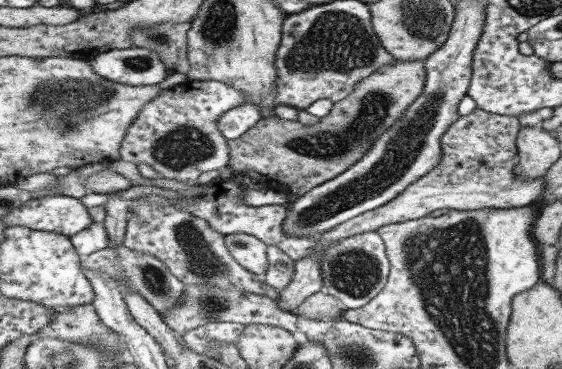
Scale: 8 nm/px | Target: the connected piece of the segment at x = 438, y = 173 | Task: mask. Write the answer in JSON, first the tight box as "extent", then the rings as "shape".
{"extent":[276,108,544,311],"shape":[[[477,108],[471,114],[460,116],[440,138],[442,159],[435,170],[431,170],[429,175],[407,186],[392,201],[354,216],[347,222],[323,233],[316,248],[310,252],[310,256],[304,256],[301,260],[295,261],[291,282],[283,290],[278,291],[279,299],[276,301],[278,307],[285,311],[292,310],[309,295],[323,290],[320,256],[327,247],[338,243],[341,239],[376,231],[380,226],[423,218],[438,208],[507,209],[536,203],[544,191],[543,178],[527,181],[515,175],[514,168],[518,161],[516,138],[521,127],[516,116],[493,114]]]}

